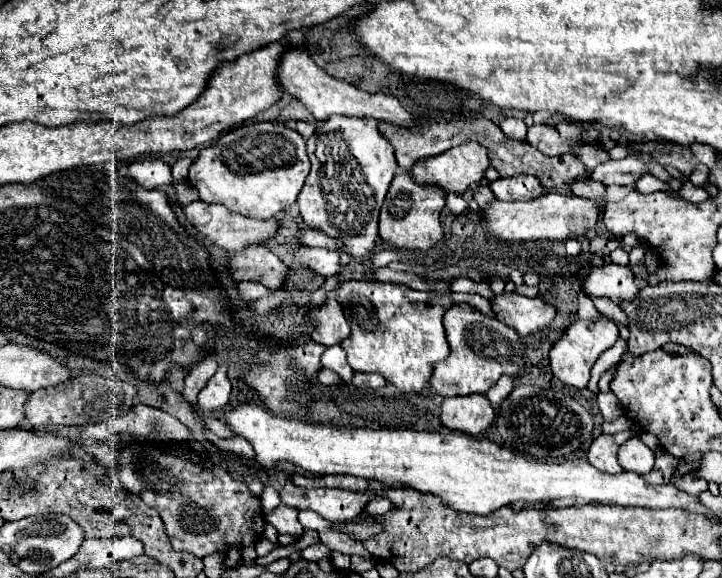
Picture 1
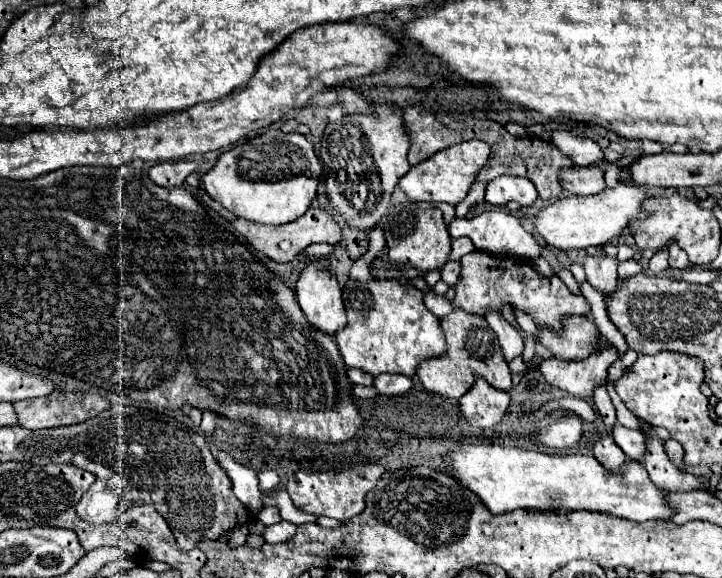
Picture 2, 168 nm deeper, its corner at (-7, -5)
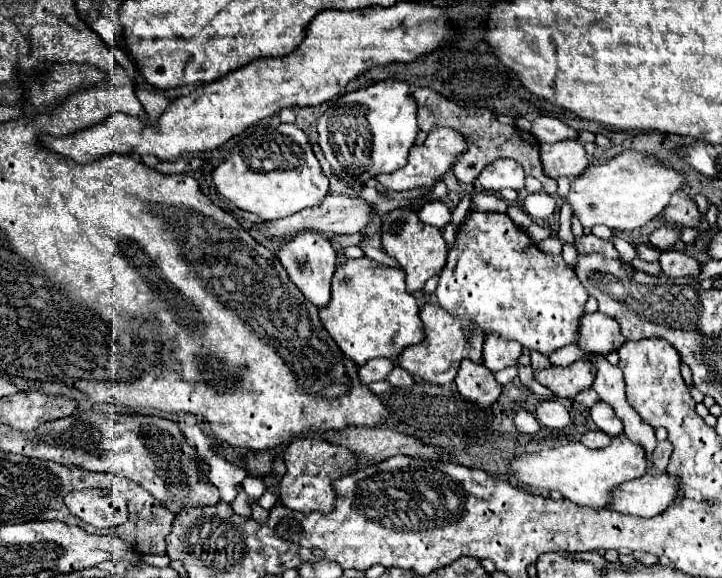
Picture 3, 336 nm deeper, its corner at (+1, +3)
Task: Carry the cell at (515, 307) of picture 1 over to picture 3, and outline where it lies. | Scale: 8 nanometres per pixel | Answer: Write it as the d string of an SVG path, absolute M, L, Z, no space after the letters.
M600 312L584 314L580 320L580 340L578 346L586 354L610 354L626 342L620 334L620 324Z

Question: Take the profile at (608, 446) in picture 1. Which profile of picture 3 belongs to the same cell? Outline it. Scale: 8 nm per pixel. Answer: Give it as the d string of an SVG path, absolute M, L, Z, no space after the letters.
M590 430L590 432L582 434L580 442L582 442L584 446L590 446L590 448L604 448L604 446L608 446L610 438L608 438L604 432L600 432L600 430Z

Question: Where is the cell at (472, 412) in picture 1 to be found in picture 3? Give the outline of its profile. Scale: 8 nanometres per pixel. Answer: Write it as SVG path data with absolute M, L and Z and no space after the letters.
M464 360L456 374L456 386L462 398L474 400L480 406L490 406L502 392L502 386L496 382L494 374L484 366L472 360Z

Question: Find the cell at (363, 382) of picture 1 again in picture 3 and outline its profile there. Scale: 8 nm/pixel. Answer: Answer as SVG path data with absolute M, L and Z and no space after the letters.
M394 366L394 370L388 376L388 382L394 386L400 386L400 388L406 388L406 386L414 384L414 378L406 370L402 370L400 366Z

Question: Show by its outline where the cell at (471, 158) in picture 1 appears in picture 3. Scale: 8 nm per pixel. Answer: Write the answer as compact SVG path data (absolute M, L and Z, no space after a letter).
M432 128L426 142L422 146L412 146L410 156L408 156L408 164L392 174L378 174L376 180L386 188L386 190L396 190L396 192L404 192L404 190L412 190L412 188L432 188L452 166L458 154L466 152L466 142L462 138L462 134L458 134L452 128Z

